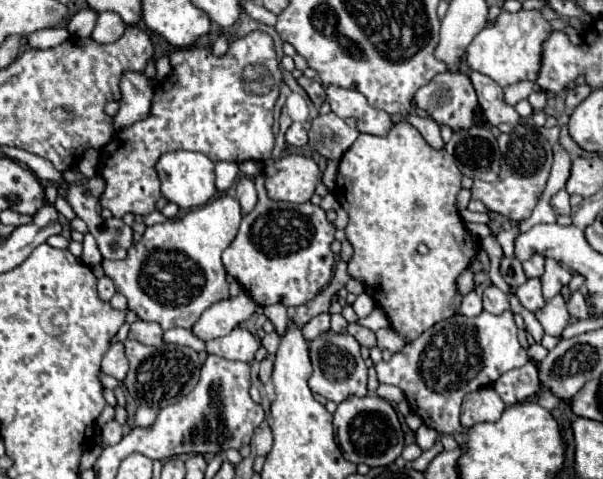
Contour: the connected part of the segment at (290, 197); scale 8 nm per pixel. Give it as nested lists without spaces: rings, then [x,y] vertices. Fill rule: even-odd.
[[[285,155],[275,161],[265,161],[265,189],[267,189],[269,199],[273,199],[273,201],[305,203],[315,193],[315,187],[319,181],[321,181],[321,171],[311,157]]]

